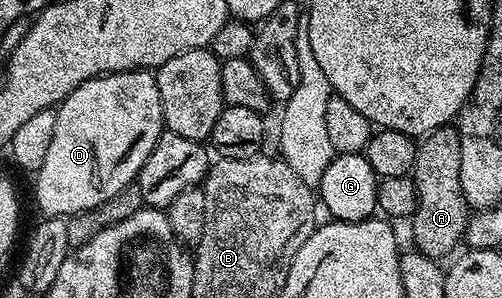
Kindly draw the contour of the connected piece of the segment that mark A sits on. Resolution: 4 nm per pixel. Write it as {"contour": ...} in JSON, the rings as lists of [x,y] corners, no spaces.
{"contour":[[[448,125],[430,131],[418,140],[415,163],[409,172],[415,180],[415,214],[410,216],[411,235],[415,238],[414,250],[430,259],[443,258],[458,243],[464,242],[467,233],[469,208],[461,189],[461,137],[458,126]]]}

